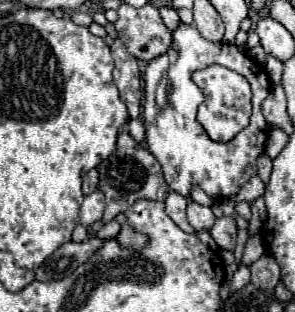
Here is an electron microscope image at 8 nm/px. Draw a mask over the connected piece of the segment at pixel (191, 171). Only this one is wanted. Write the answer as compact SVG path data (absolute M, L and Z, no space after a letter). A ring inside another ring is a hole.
M180 24L174 30L174 42L170 50L170 54L154 58L144 74L144 126L148 150L162 164L164 178L174 192L188 198L192 188L200 186L210 198L228 200L256 174L256 160L266 148L268 124L260 112L260 104L270 92L268 74L236 44L204 40L196 26L188 24ZM210 64L220 64L242 74L252 86L250 124L230 142L214 142L202 128L202 124L196 120L196 110L202 102L202 92L192 82L192 74Z

